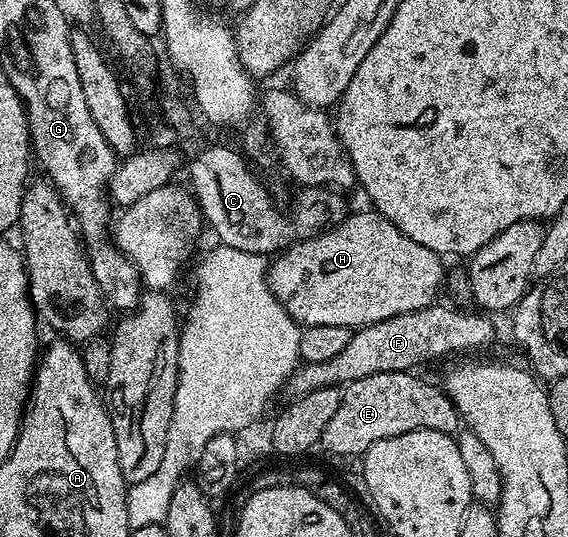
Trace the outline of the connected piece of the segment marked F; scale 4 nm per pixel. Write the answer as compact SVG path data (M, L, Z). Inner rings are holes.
M435 303L420 311L408 311L380 323L361 326L357 331L351 332L348 347L344 347L344 351L340 351L336 359L328 359L328 363L299 364L289 379L288 389L291 389L294 397L302 397L320 387L345 387L368 375L414 371L421 361L434 361L437 357L448 356L449 353L458 353L464 349L482 349L493 343L494 325L485 312L465 313L462 309L453 309L450 305L442 304Z

